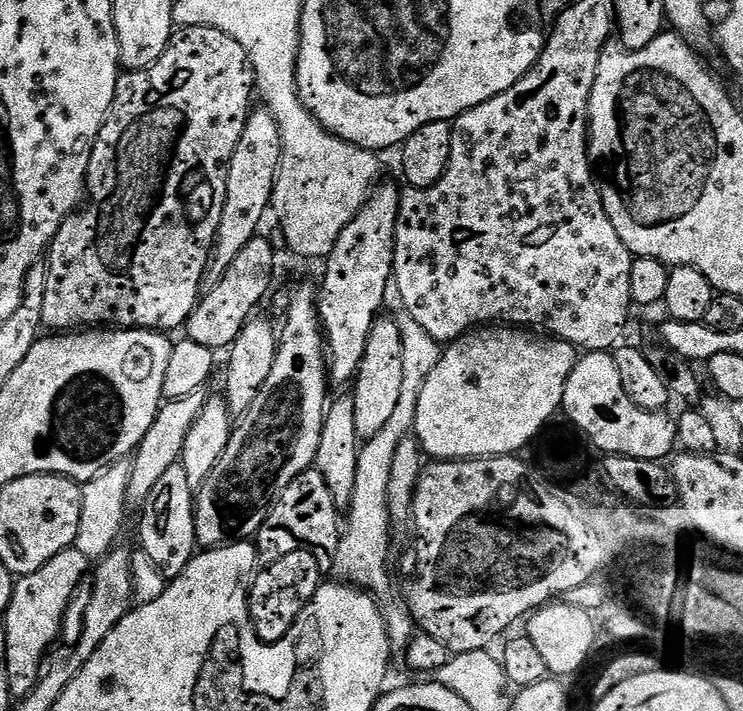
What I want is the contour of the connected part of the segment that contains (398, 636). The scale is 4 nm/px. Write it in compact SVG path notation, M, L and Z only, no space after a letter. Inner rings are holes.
M389 282L384 295L384 308L394 317L398 326L398 334L402 334L402 394L398 397L398 407L390 417L390 422L382 426L378 434L363 441L358 454L358 475L354 478L354 498L350 515L346 520L334 563L330 571L333 577L343 578L349 585L355 586L374 598L377 610L382 614L388 647L393 653L407 653L408 647L418 629L412 620L408 602L402 588L396 585L392 572L388 569L388 491L390 490L390 466L394 462L394 453L402 441L413 435L416 426L416 407L418 394L422 394L422 386L426 378L430 378L434 366L438 366L442 346L406 310L406 302L402 302L402 294L395 282ZM345 576L345 577L344 577Z

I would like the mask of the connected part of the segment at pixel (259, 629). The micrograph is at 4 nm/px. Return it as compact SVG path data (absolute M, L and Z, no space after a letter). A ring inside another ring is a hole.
M297 547L282 555L268 568L264 567L253 577L252 588L248 596L248 609L255 633L264 644L276 644L289 632L290 626L298 618L314 594L320 588L323 567L319 557L305 547Z

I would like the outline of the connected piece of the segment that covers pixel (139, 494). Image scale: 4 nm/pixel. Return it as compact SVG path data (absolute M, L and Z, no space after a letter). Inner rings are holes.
M201 390L194 394L186 394L186 398L169 400L161 403L160 413L154 418L150 430L146 430L146 438L135 450L130 460L130 482L128 483L128 499L132 502L143 502L154 490L154 482L180 462L182 446L186 442L186 434L190 434L190 426L194 426L194 418L202 414L202 406L208 400L209 393Z

